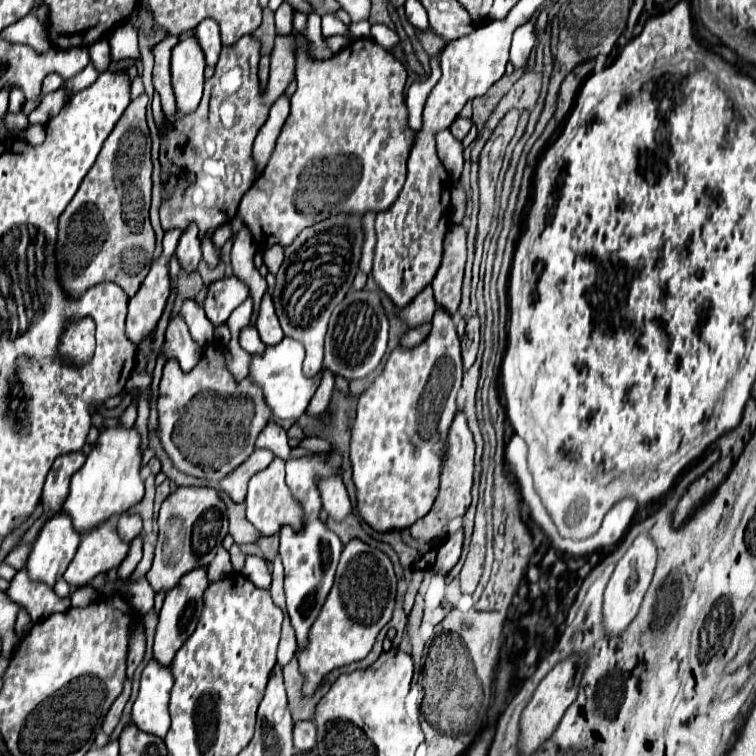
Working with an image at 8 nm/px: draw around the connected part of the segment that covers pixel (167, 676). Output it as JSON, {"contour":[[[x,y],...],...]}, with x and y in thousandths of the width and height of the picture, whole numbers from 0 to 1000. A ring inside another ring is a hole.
{"contour":[[[205,870],[189,884],[184,921],[176,931],[173,952],[202,971],[218,976],[224,966],[224,915],[229,910],[226,881],[210,878]]]}

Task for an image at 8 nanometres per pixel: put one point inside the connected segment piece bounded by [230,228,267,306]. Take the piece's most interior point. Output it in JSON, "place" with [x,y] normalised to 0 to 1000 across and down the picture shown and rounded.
{"place":[319,337]}

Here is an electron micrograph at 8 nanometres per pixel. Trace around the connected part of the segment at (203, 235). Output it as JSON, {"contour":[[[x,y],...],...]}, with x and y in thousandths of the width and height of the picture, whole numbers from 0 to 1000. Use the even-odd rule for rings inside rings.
{"contour":[[[332,46],[319,49],[306,63],[295,63],[284,87],[284,95],[280,103],[271,107],[269,127],[263,143],[255,151],[234,151],[231,159],[224,159],[224,177],[213,188],[213,220],[216,228],[231,228],[237,233],[237,243],[229,254],[226,262],[221,262],[213,270],[213,299],[224,304],[224,299],[245,304],[250,294],[261,294],[263,299],[263,315],[266,315],[266,328],[269,328],[269,341],[274,344],[276,352],[287,349],[287,333],[279,320],[279,304],[284,299],[300,296],[316,272],[316,265],[321,257],[329,251],[332,241],[337,238],[337,217],[332,214],[332,193],[337,185],[337,177],[343,175],[343,167],[353,159],[358,135],[353,135],[353,124],[343,119],[341,87],[344,81],[344,57]],[[253,225],[261,230],[258,243],[247,246],[242,241],[242,230]]]}

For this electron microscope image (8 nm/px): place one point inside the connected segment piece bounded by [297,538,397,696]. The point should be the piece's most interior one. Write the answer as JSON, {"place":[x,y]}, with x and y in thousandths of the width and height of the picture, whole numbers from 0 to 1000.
{"place":[478,796]}

